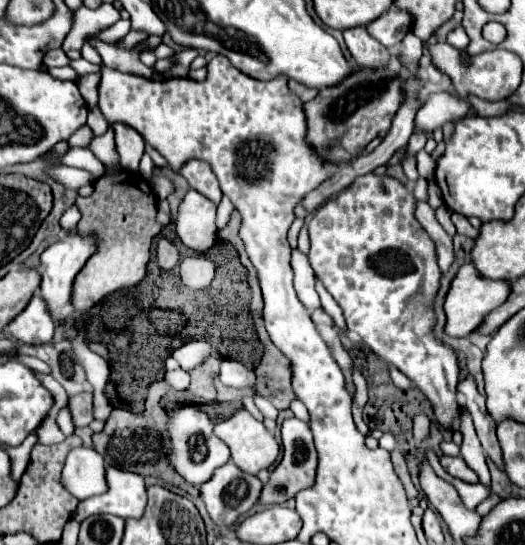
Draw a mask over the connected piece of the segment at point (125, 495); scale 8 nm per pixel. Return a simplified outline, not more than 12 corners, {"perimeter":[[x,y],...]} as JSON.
{"perimeter":[[108,466],[108,492],[86,498],[76,522],[90,514],[144,514],[142,476]]}

